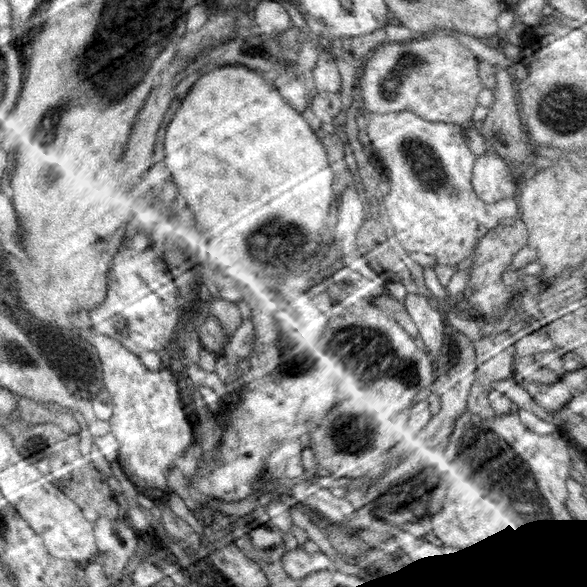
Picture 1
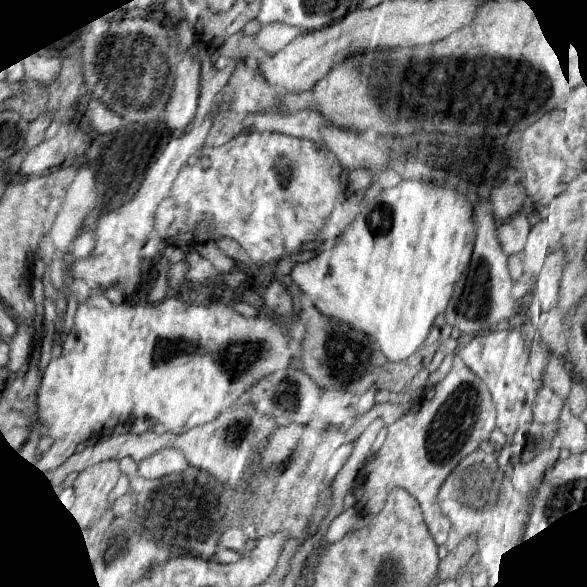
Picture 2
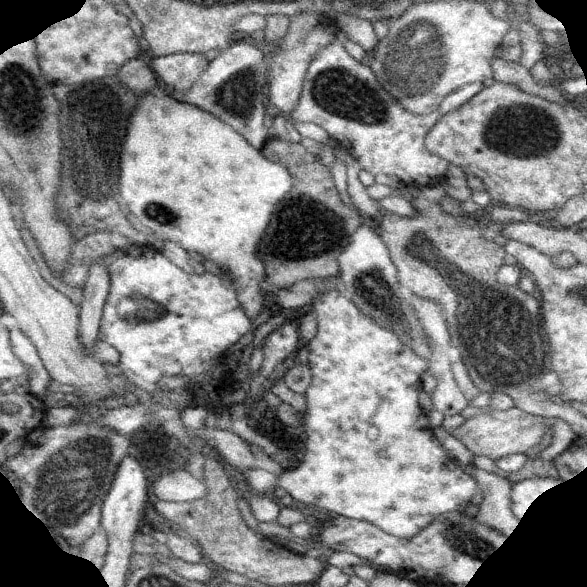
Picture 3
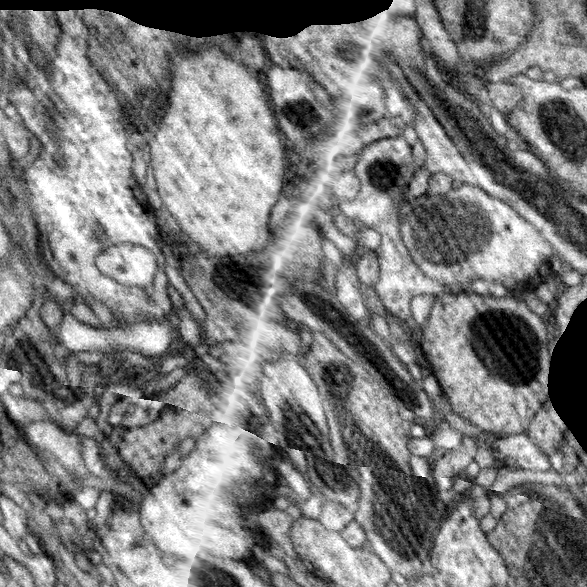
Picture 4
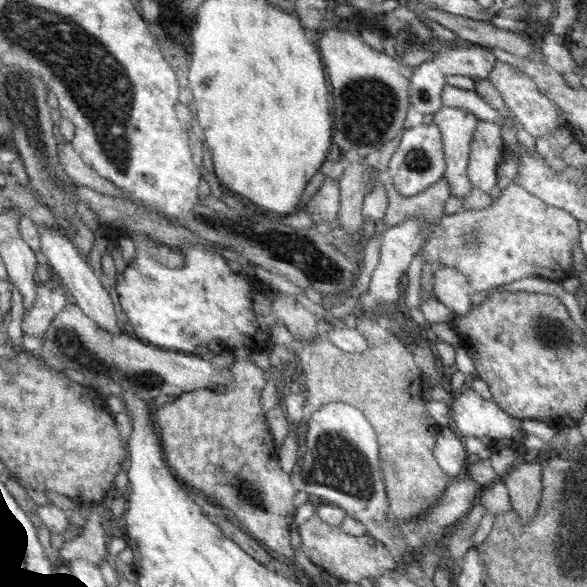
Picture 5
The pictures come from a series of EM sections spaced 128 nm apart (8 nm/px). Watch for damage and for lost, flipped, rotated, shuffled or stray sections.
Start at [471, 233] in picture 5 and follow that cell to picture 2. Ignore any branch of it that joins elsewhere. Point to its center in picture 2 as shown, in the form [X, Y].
[474, 497]

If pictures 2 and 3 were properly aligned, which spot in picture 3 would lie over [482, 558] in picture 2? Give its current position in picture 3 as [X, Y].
[486, 39]

